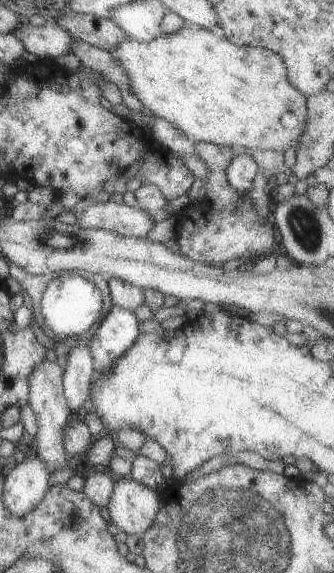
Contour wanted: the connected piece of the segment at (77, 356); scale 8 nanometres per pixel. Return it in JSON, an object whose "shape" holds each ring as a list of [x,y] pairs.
{"shape":[[[69,345],[65,368],[62,371],[63,397],[69,411],[77,414],[85,411],[93,376],[93,359],[89,355],[88,345],[77,345],[77,347]]]}

